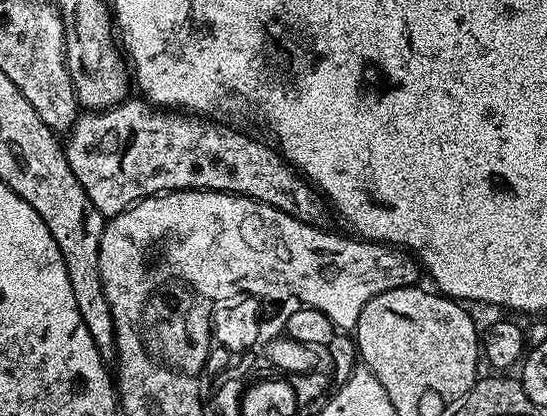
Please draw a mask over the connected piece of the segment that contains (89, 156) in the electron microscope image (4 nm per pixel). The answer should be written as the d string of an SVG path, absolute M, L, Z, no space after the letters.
M139 96L128 97L127 101L120 102L118 106L111 107L110 110L100 110L98 112L83 112L75 121L75 127L70 130L69 137L65 142L67 151L67 159L69 160L69 168L73 168L73 176L77 176L77 180L85 188L85 192L89 196L89 200L93 200L93 204L101 211L104 219L114 218L116 214L125 212L129 207L135 205L136 202L143 198L154 198L157 194L166 194L168 190L216 190L218 194L240 194L243 198L252 198L261 204L269 204L273 208L277 208L281 212L285 212L289 216L293 216L297 220L301 220L310 226L322 227L323 222L329 215L329 206L325 201L324 195L320 194L282 154L274 145L266 146L263 142L258 142L255 138L246 138L239 130L234 130L231 126L223 126L222 121L208 120L203 116L192 116L187 112L176 112L171 108L160 108L152 106L150 102Z

